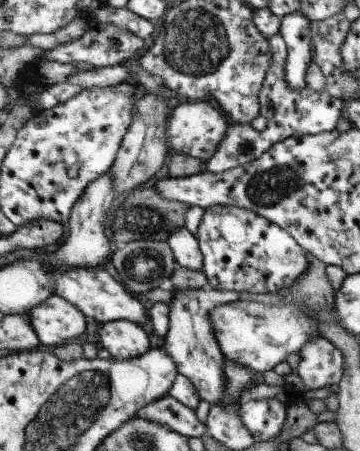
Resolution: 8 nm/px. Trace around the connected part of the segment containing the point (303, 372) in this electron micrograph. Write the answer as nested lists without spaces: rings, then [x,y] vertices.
[[[322,336],[308,340],[299,355],[300,362],[294,371],[300,377],[303,388],[290,389],[292,398],[299,398],[304,391],[322,389],[327,384],[337,384],[344,374],[342,351]]]

